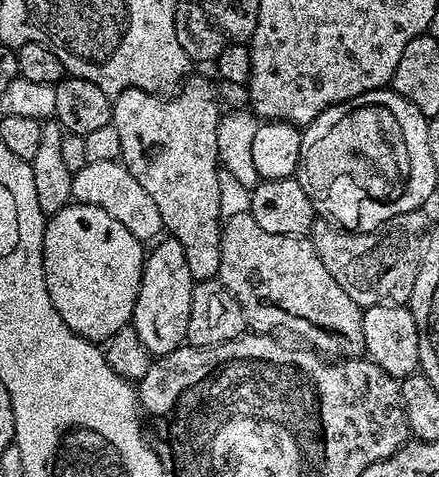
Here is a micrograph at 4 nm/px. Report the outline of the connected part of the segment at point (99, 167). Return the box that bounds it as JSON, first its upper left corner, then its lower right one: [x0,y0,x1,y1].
[72,161,164,243]

